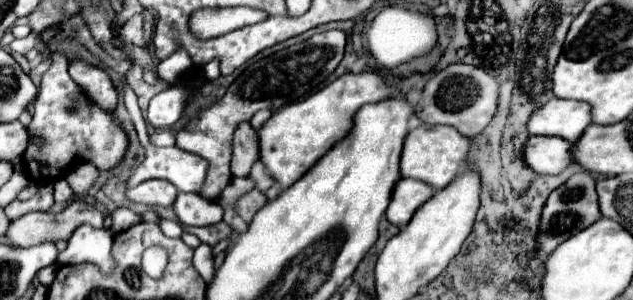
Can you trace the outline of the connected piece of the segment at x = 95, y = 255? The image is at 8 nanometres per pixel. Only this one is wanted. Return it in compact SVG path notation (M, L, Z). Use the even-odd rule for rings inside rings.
M79 225L71 233L65 251L59 253L59 263L95 263L101 271L113 269L111 243L115 233L111 229L95 229L91 225Z

